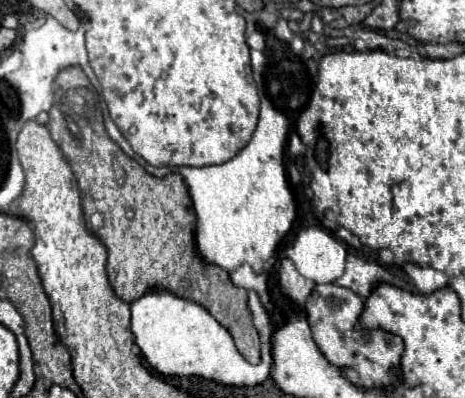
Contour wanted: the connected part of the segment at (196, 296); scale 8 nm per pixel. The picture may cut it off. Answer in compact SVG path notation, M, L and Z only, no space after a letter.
M56 141L68 159L80 187L82 207L84 215L92 217L92 213L102 213L104 225L96 231L96 237L106 245L108 249L108 279L118 293L120 299L126 303L136 301L146 289L170 289L178 297L196 301L198 305L204 305L220 325L224 325L238 347L238 351L250 361L260 361L260 339L252 323L252 315L248 309L248 293L242 287L236 287L230 281L230 275L212 263L206 263L202 255L198 253L196 241L194 241L194 227L196 227L196 211L192 205L192 199L188 195L188 187L184 185L182 175L172 173L166 178L152 177L148 175L138 161L128 157L114 141Z

